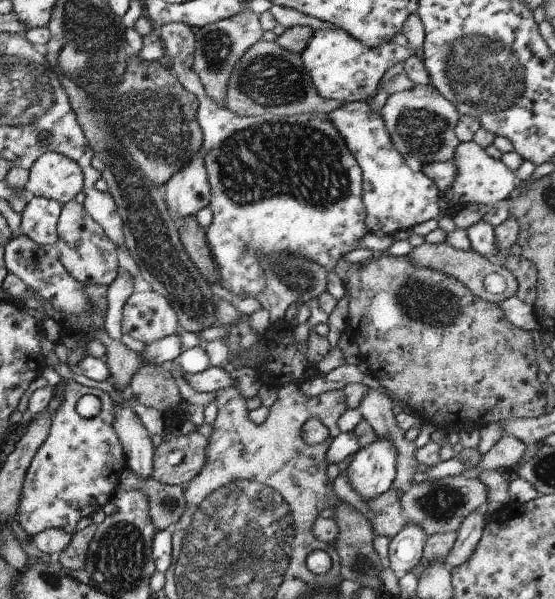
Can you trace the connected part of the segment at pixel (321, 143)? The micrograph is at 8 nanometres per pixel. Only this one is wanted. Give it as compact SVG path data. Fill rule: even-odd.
M173 22L155 29L162 43L164 55L169 57L172 75L185 89L195 93L198 109L196 121L203 143L200 151L207 183L210 187L208 209L212 212L211 225L204 231L211 257L217 265L219 285L235 297L255 298L265 285L259 255L287 251L295 257L319 263L327 272L346 253L357 249L359 239L367 233L365 209L362 203L362 174L355 157L349 153L343 137L323 113L303 113L293 116L263 114L237 116L213 103L191 71L194 33L185 23Z

